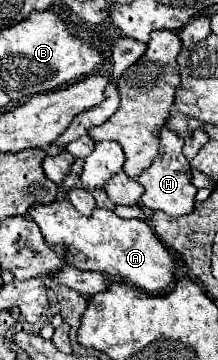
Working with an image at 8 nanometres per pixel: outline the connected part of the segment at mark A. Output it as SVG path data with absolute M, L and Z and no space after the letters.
M57 200L51 204L33 204L27 218L31 218L47 242L47 246L65 246L67 266L79 270L97 270L111 280L125 280L151 294L169 286L175 276L175 261L153 228L143 220L125 220L111 210L95 208L91 216L81 216L73 204Z

